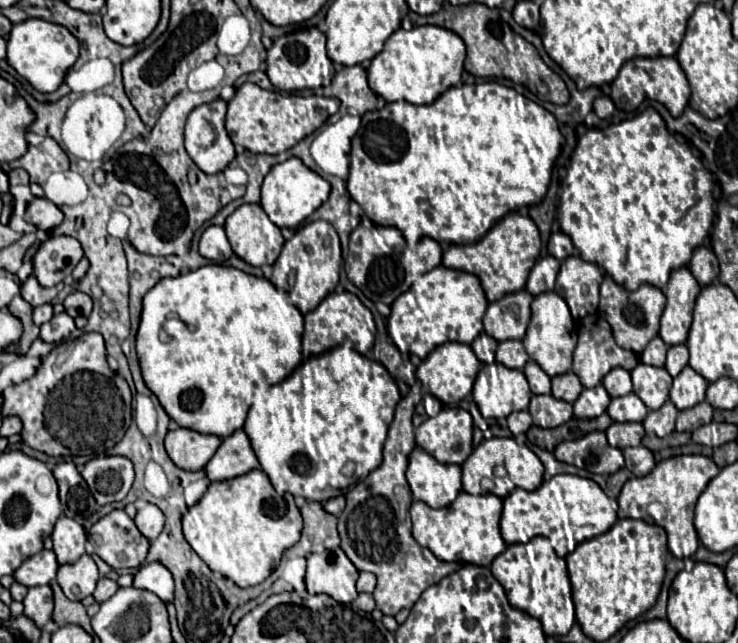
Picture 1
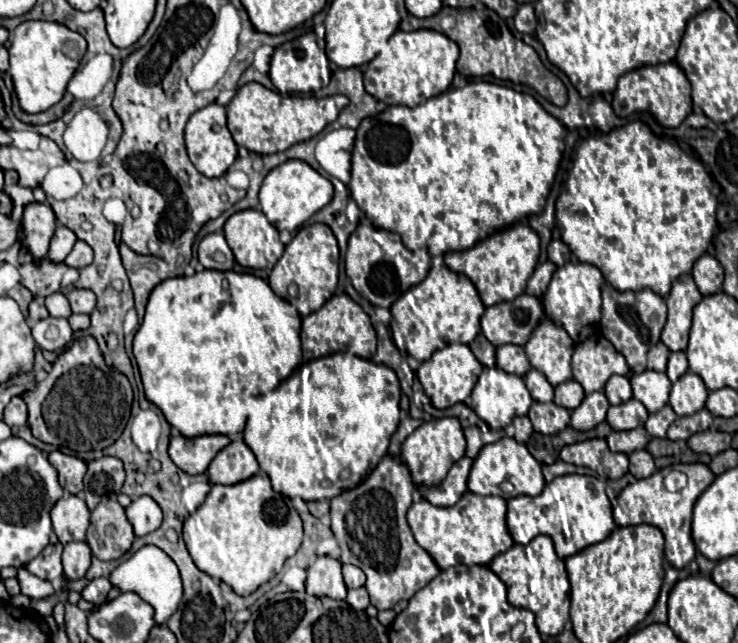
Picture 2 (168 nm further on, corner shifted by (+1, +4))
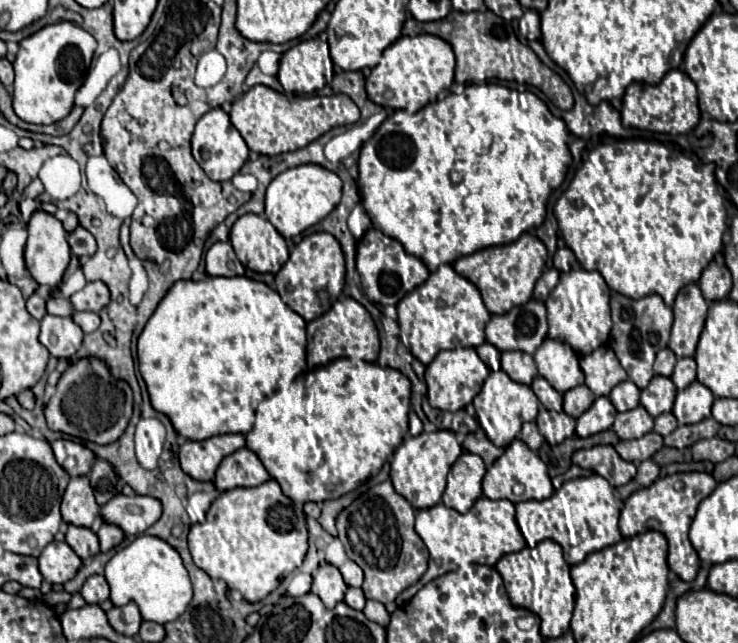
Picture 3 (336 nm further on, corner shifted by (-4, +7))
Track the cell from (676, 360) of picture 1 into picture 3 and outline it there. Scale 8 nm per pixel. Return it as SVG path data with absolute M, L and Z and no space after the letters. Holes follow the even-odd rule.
M679 358L675 364L675 370L671 374L671 380L679 390L689 386L695 380L695 360L693 358Z

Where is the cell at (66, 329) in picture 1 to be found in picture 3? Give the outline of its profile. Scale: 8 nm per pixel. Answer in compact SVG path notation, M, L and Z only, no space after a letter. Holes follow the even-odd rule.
M43 316L39 342L55 356L55 358L71 358L83 340L83 330L71 320L61 316Z

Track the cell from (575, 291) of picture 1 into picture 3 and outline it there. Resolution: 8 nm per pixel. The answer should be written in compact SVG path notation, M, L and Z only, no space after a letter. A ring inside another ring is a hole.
M571 270L563 272L553 294L545 300L549 316L549 338L565 340L579 356L593 352L597 346L605 344L611 332L609 316L609 296L611 290L607 282L595 270Z

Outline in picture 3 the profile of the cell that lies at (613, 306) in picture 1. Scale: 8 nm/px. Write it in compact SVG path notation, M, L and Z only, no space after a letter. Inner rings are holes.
M613 292L611 294L611 318L613 318L613 328L609 334L609 346L615 350L629 380L639 388L645 388L649 380L653 378L655 354L661 348L665 348L669 342L673 310L663 302L659 294L649 294L645 298L633 300L619 292Z

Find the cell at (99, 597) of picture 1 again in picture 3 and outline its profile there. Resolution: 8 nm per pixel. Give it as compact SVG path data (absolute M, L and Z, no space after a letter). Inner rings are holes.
M101 574L91 576L81 588L81 596L87 600L87 604L99 604L99 602L107 600L109 598L109 584L107 584L107 580Z

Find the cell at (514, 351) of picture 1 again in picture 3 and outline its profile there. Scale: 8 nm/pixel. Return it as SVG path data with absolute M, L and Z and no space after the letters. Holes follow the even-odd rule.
M507 350L501 354L501 368L519 384L531 384L531 380L537 376L537 366L531 354L525 354L521 350Z

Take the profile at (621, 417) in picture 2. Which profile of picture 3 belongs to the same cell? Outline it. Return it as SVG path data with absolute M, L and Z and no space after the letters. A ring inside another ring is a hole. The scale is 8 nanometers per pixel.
M637 406L633 410L619 412L615 416L613 430L617 432L617 436L621 440L641 438L643 434L647 434L647 432L653 430L653 418L651 418L651 414L643 406Z

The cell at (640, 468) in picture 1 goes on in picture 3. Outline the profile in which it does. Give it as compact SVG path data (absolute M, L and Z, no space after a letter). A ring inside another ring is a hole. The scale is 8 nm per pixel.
M645 460L645 462L641 462L641 464L637 466L637 476L635 476L635 480L637 480L641 486L653 484L653 482L657 480L657 476L659 476L659 466L657 466L657 462Z

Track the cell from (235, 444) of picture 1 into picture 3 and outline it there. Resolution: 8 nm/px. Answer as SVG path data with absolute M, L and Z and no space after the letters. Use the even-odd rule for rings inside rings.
M239 448L237 452L229 454L217 468L213 484L219 492L233 490L233 488L247 488L259 486L269 480L269 472L249 448Z

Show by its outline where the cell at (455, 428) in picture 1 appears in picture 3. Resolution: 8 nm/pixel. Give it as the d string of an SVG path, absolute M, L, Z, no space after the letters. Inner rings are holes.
M451 430L421 432L419 436L405 438L391 460L391 480L395 490L405 496L413 508L429 508L439 504L445 490L447 474L461 452L463 448L457 440L457 434Z

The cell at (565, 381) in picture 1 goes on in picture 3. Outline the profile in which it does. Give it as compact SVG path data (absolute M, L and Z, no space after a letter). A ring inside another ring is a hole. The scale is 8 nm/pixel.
M581 384L581 386L575 386L563 394L563 410L569 416L579 418L593 404L593 400L595 400L593 392L585 384Z

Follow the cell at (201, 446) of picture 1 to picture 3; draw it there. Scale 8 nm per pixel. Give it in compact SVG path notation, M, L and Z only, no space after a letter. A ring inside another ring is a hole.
M221 434L201 442L187 440L179 448L181 468L195 480L213 480L219 462L243 446L245 446L243 434Z

